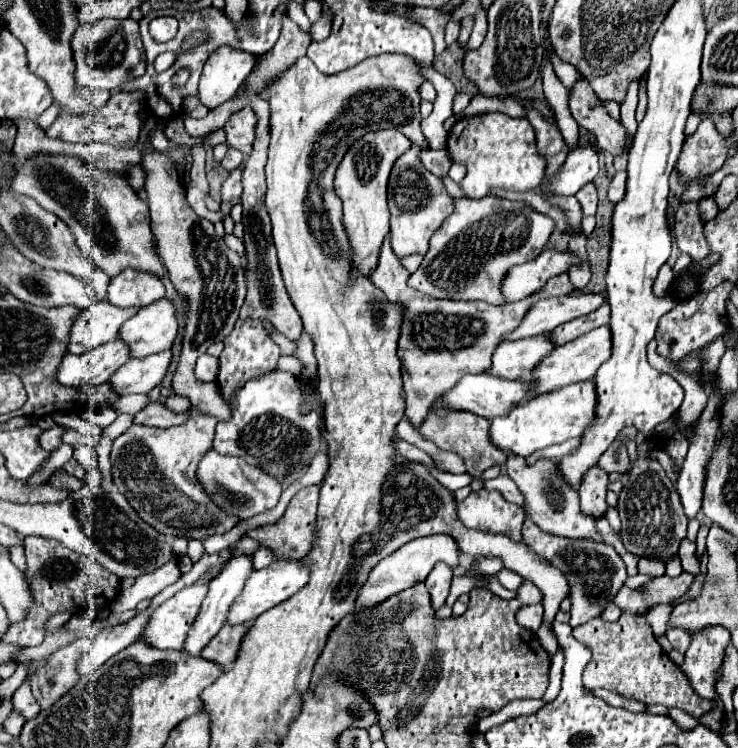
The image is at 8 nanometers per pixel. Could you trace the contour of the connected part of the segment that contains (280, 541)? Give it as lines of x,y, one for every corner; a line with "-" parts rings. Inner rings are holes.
306,486
300,492
294,494
294,498
290,500
284,516
268,526
258,526
246,532
246,536
254,538
260,542
260,546
268,548
274,552
276,560
296,560
302,558
308,548
312,546
312,538
314,538
314,524
316,524
316,506
318,506
318,486

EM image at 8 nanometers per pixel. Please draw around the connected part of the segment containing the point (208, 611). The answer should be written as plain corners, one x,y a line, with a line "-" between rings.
236,556
232,560
228,560
222,568
222,572
212,578
208,582
208,594
206,598
202,600
202,606
200,606
200,612
196,616
196,620
192,622
188,634
186,634
186,640
184,640
184,646
182,646
182,652
188,654
188,656
200,656
202,648
218,634
218,630
224,626
224,614
228,612
228,606
232,604
232,598
236,598
236,594
240,594
244,582
248,580
248,574
252,574
252,558
250,556

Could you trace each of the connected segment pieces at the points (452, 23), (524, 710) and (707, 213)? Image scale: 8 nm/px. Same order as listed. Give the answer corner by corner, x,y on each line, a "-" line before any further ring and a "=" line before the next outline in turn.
450,19
445,27
445,41
447,46
452,45
458,39
460,33
460,20
=
516,698
516,700
508,702
500,712
494,712
494,714
482,718
482,720
478,722
478,730
484,732
484,730
488,730
490,726
502,724
502,722
506,722
506,720
510,720
510,718
516,718
516,716
530,716
530,714
534,714
536,710
540,710
544,704
546,704
546,702
544,702
542,698
538,698
538,700
534,700
534,698
522,698
522,700
=
704,198
704,200
700,200
700,212
702,212
704,220
712,220
712,218
716,216
716,212
718,212
716,202
714,202
712,198

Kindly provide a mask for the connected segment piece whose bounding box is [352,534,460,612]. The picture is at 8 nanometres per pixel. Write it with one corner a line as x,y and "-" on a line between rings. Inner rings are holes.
436,534
436,536
428,536
428,538
418,538
416,542
408,542
404,546
400,546
396,552
392,552
390,556
382,558
382,562
378,562
366,582
362,584
358,596
356,596
356,606
352,612
356,610
364,610
364,608
372,608
372,606
378,606
382,604
384,600
388,600
390,596
394,594
400,594
402,590
414,586
416,582
422,582
426,580
426,574
432,570
432,566
436,562
446,562
448,566
456,566
458,564
458,550
456,550
456,542
452,542
452,538
444,536
444,534

